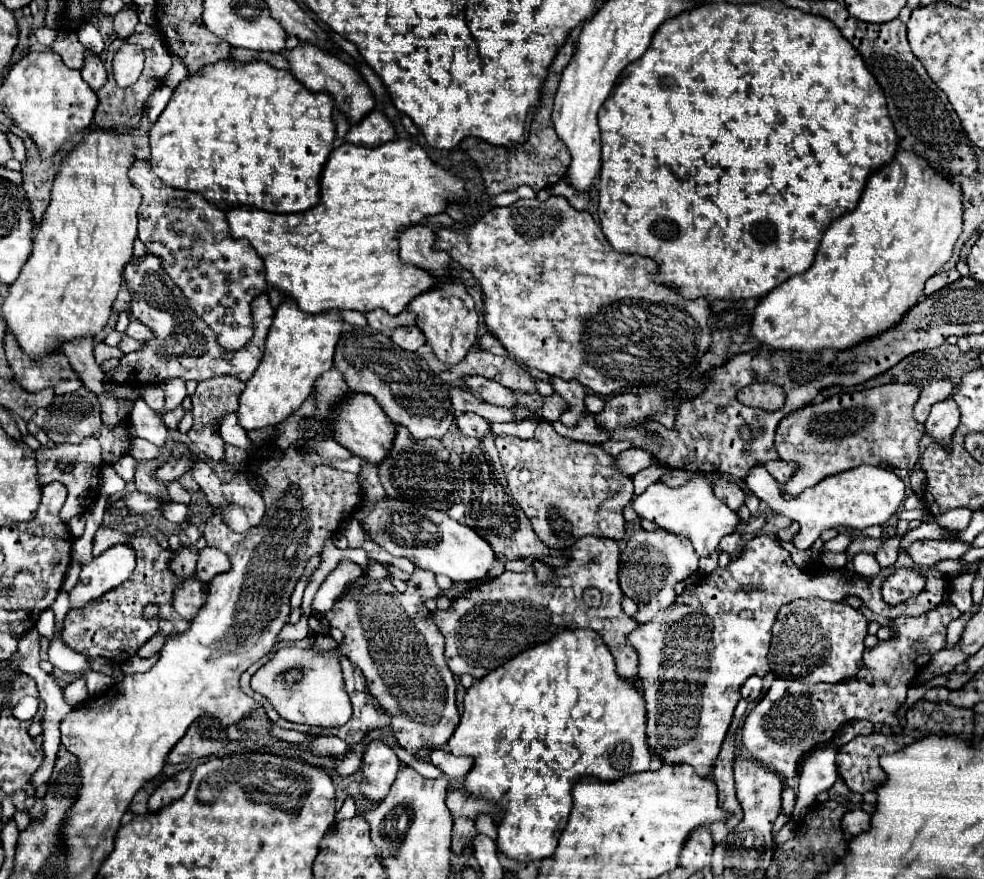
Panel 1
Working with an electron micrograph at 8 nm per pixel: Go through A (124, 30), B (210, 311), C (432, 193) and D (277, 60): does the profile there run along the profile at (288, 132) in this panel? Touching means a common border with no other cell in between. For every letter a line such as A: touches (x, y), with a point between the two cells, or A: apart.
A: apart
B: touches (181, 188)
C: touches (292, 212)
D: touches (272, 65)

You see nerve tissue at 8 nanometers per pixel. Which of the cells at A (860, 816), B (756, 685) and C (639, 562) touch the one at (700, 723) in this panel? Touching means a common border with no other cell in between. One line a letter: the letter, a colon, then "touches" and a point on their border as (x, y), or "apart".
A: apart
B: touches (746, 680)
C: touches (659, 610)

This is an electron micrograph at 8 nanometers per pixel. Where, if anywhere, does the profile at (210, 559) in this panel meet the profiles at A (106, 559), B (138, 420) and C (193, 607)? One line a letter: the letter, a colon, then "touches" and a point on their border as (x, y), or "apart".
A: apart
B: apart
C: touches (199, 580)

